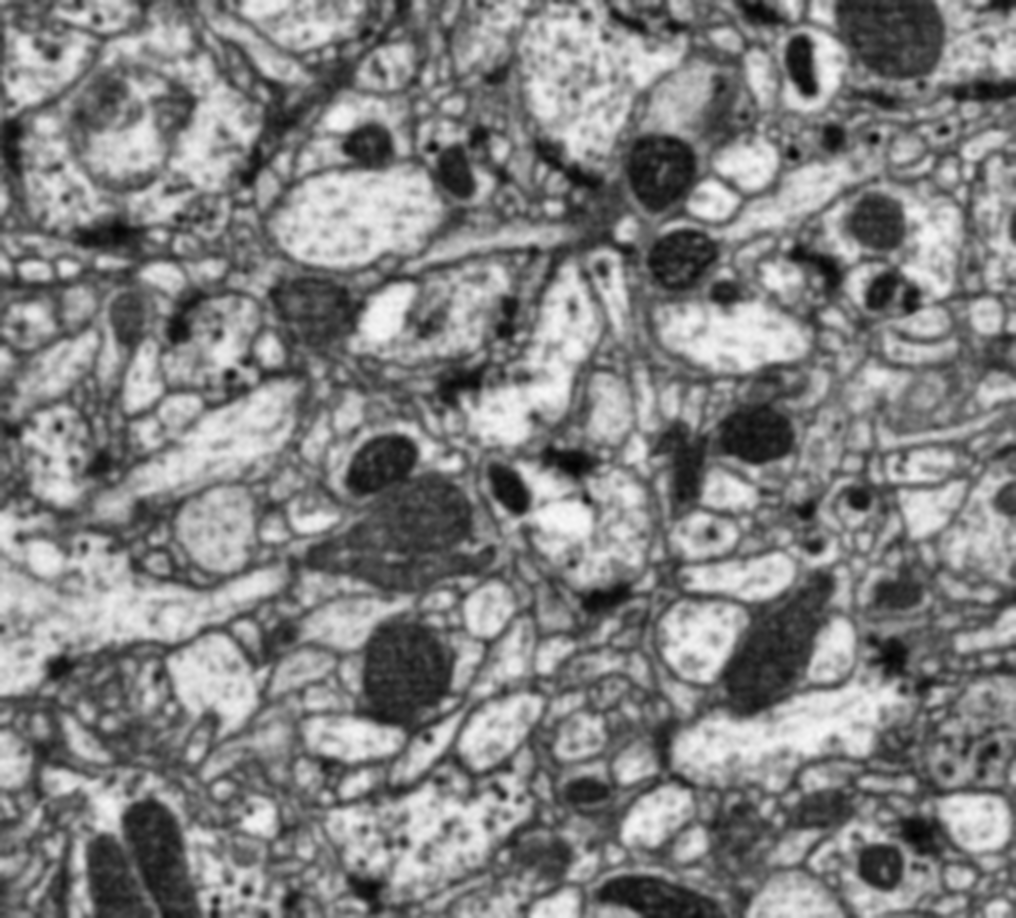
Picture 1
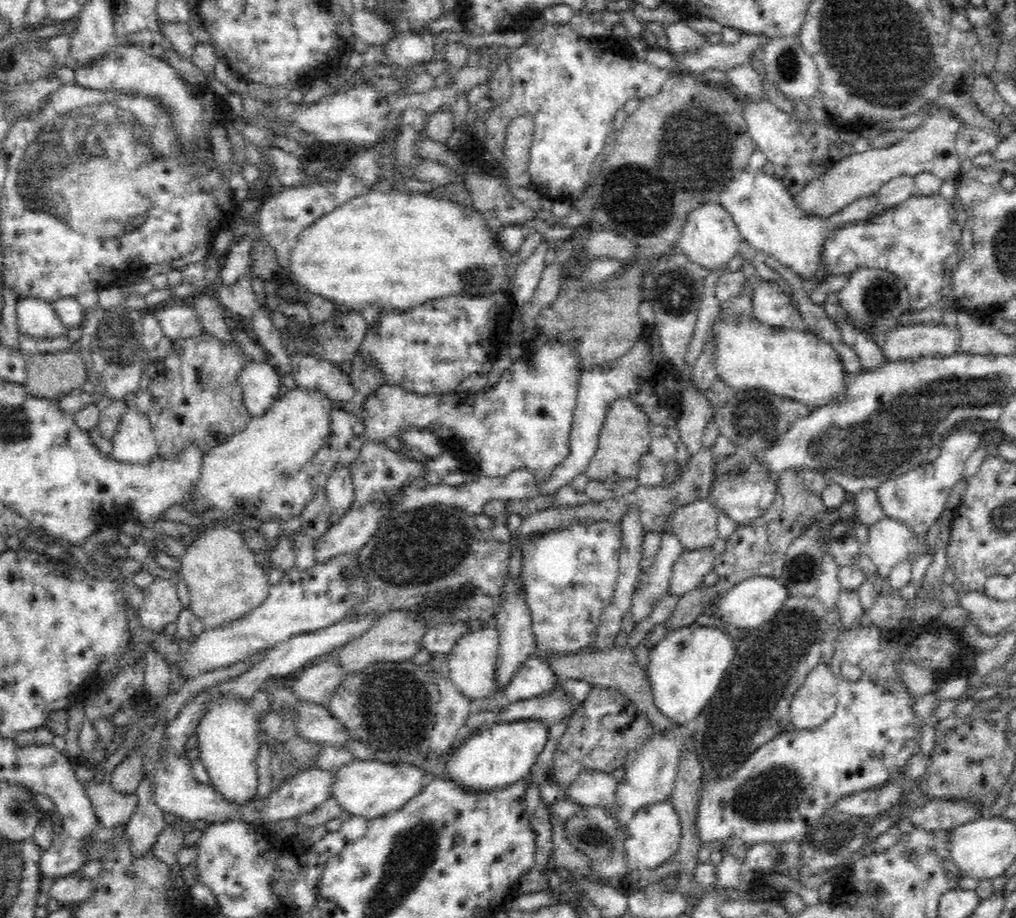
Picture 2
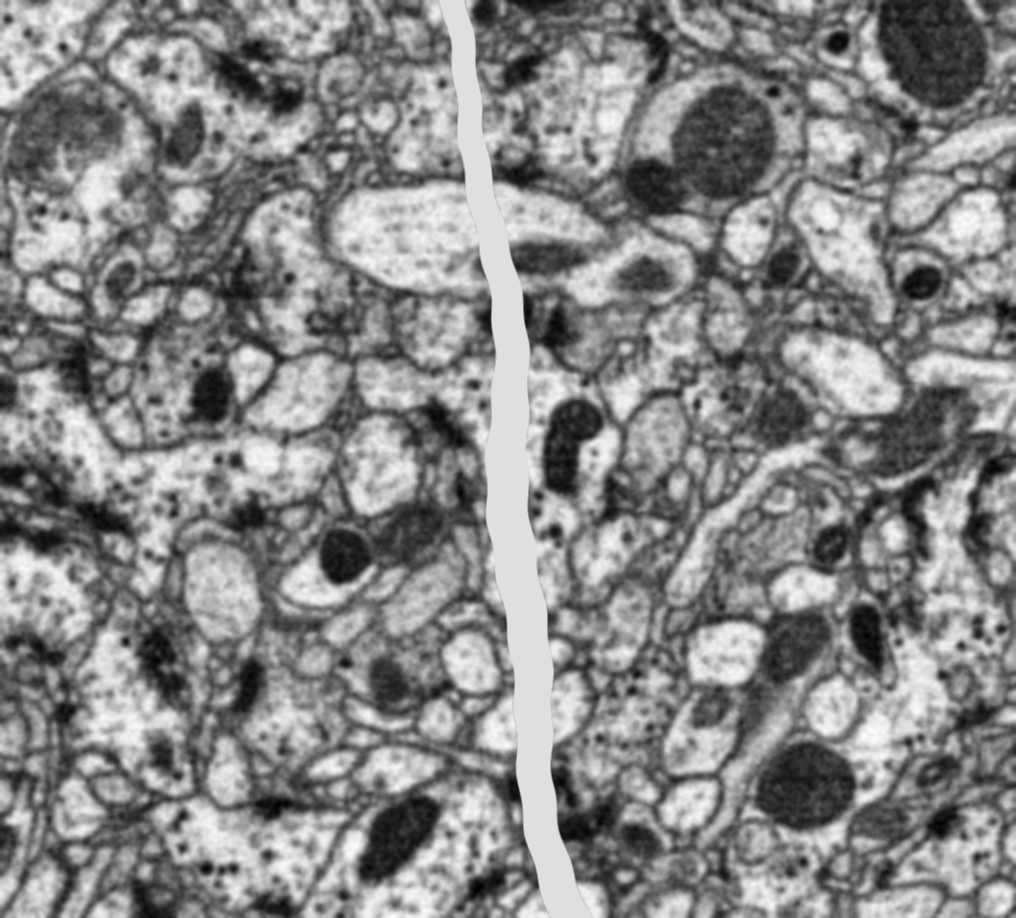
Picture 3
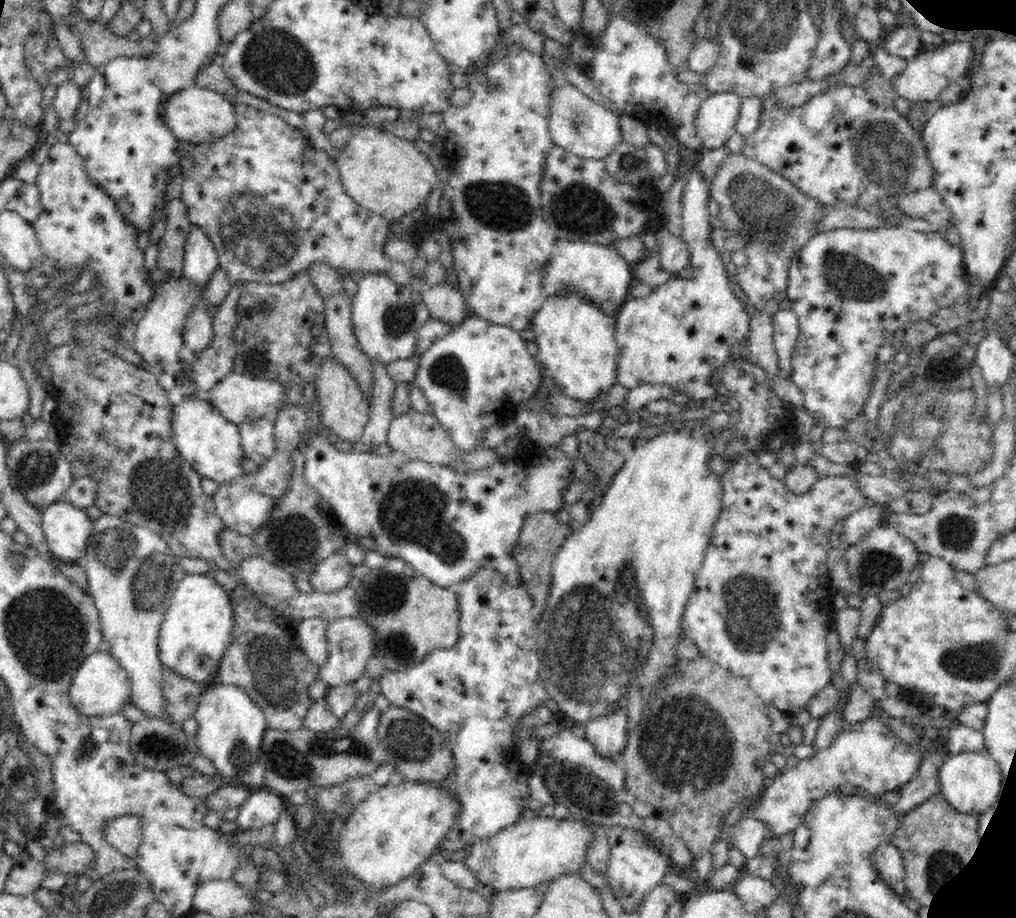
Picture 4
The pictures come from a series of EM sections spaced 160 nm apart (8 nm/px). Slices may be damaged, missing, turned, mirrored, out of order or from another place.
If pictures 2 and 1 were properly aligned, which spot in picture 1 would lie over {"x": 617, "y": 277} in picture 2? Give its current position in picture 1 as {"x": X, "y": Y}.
{"x": 628, "y": 250}

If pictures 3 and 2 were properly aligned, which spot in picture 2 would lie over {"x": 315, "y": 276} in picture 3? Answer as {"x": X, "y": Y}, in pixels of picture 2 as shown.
{"x": 319, "y": 297}

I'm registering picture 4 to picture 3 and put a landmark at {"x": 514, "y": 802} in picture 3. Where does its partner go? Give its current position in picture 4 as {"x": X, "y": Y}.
{"x": 115, "y": 386}

